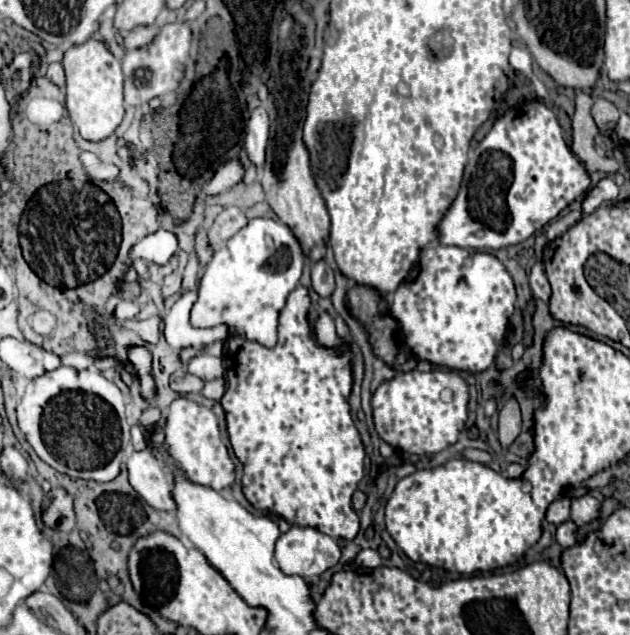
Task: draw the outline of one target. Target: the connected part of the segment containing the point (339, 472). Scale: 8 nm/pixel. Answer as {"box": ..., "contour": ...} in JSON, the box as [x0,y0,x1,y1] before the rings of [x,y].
{"box":[222,286,364,540],"contour":[[[298,286],[286,300],[286,306],[280,312],[280,322],[278,322],[278,344],[274,348],[266,348],[258,342],[246,340],[242,334],[232,334],[228,338],[228,344],[224,346],[224,370],[226,370],[226,394],[222,398],[222,406],[226,410],[226,422],[228,422],[228,436],[234,448],[234,454],[238,456],[238,460],[244,464],[244,476],[242,476],[242,486],[244,486],[244,494],[246,498],[252,502],[254,508],[272,512],[282,516],[288,524],[292,526],[312,526],[318,528],[320,532],[332,536],[334,540],[354,540],[358,530],[360,530],[360,516],[358,512],[352,508],[352,494],[358,488],[358,484],[364,478],[364,444],[360,440],[360,434],[354,426],[352,414],[350,414],[350,392],[352,392],[352,368],[351,362],[353,353],[349,345],[344,348],[322,346],[316,342],[312,328],[310,328],[310,320],[308,320],[308,312],[310,312],[310,294],[308,288]]]}

